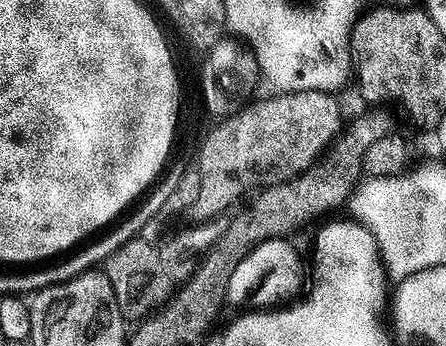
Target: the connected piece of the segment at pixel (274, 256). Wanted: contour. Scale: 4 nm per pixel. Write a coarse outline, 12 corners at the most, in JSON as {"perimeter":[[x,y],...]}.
{"perimeter":[[286,238],[257,245],[229,277],[227,303],[275,309],[303,287]]}

